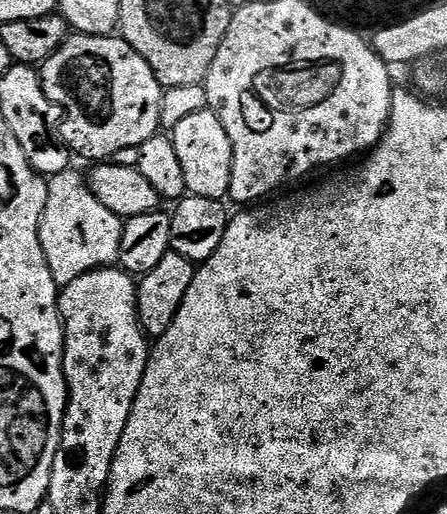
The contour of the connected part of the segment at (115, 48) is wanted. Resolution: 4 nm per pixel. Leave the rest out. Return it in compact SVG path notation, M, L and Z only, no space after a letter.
M121 35L67 37L66 42L47 61L42 62L40 76L50 100L65 113L60 125L63 142L77 156L79 153L87 157L90 163L105 162L124 151L124 147L142 146L148 139L159 136L164 87L158 82L158 76L150 64Z

